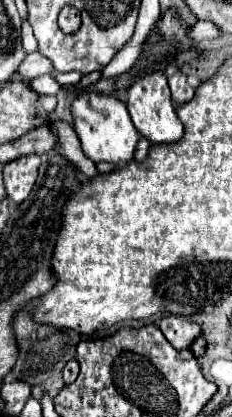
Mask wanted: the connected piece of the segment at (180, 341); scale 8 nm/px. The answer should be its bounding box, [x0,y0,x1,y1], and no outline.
[160,315,202,349]

